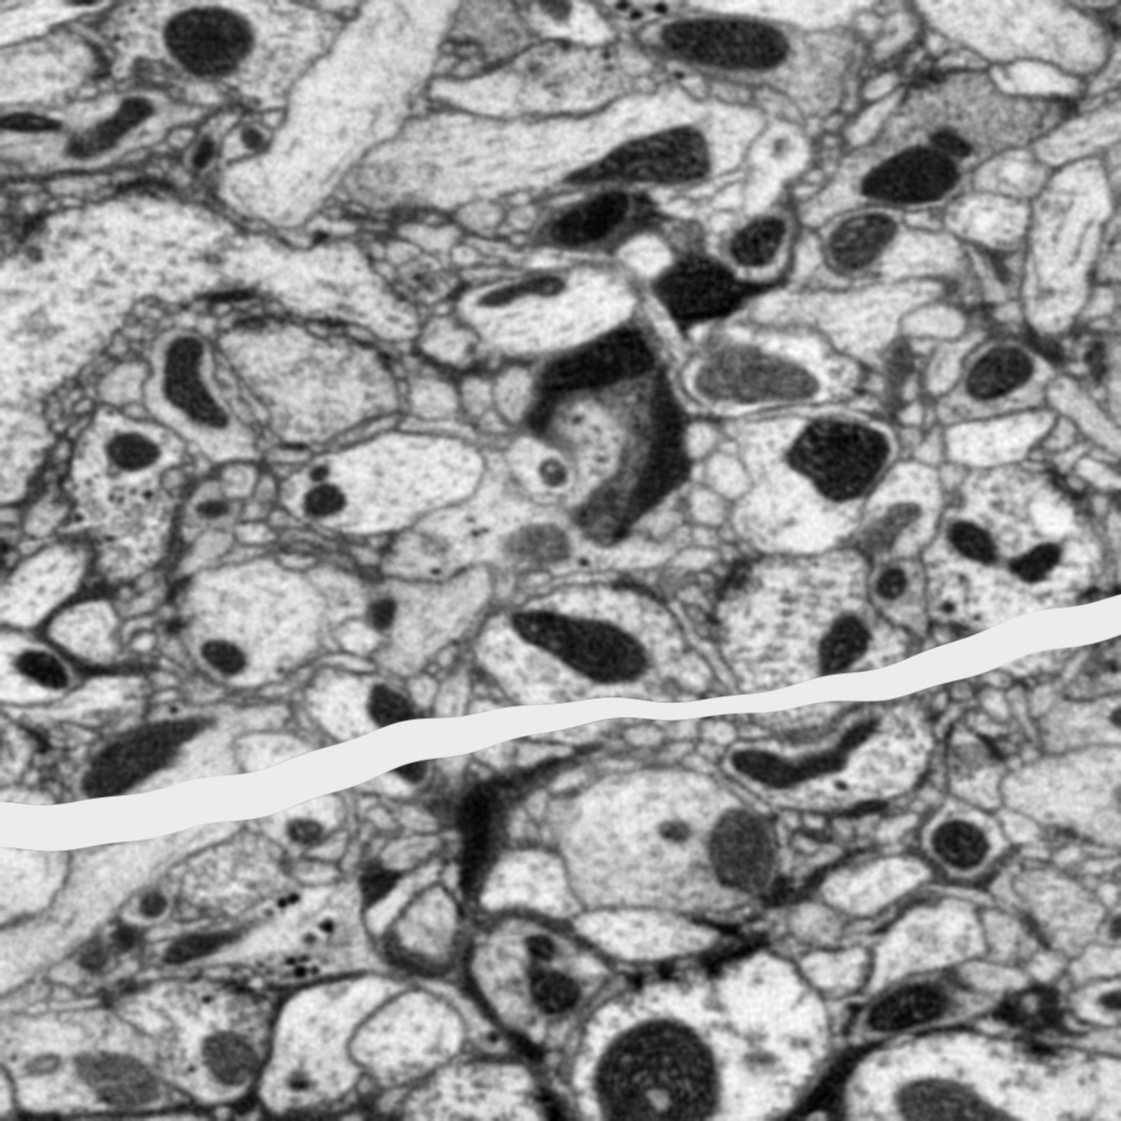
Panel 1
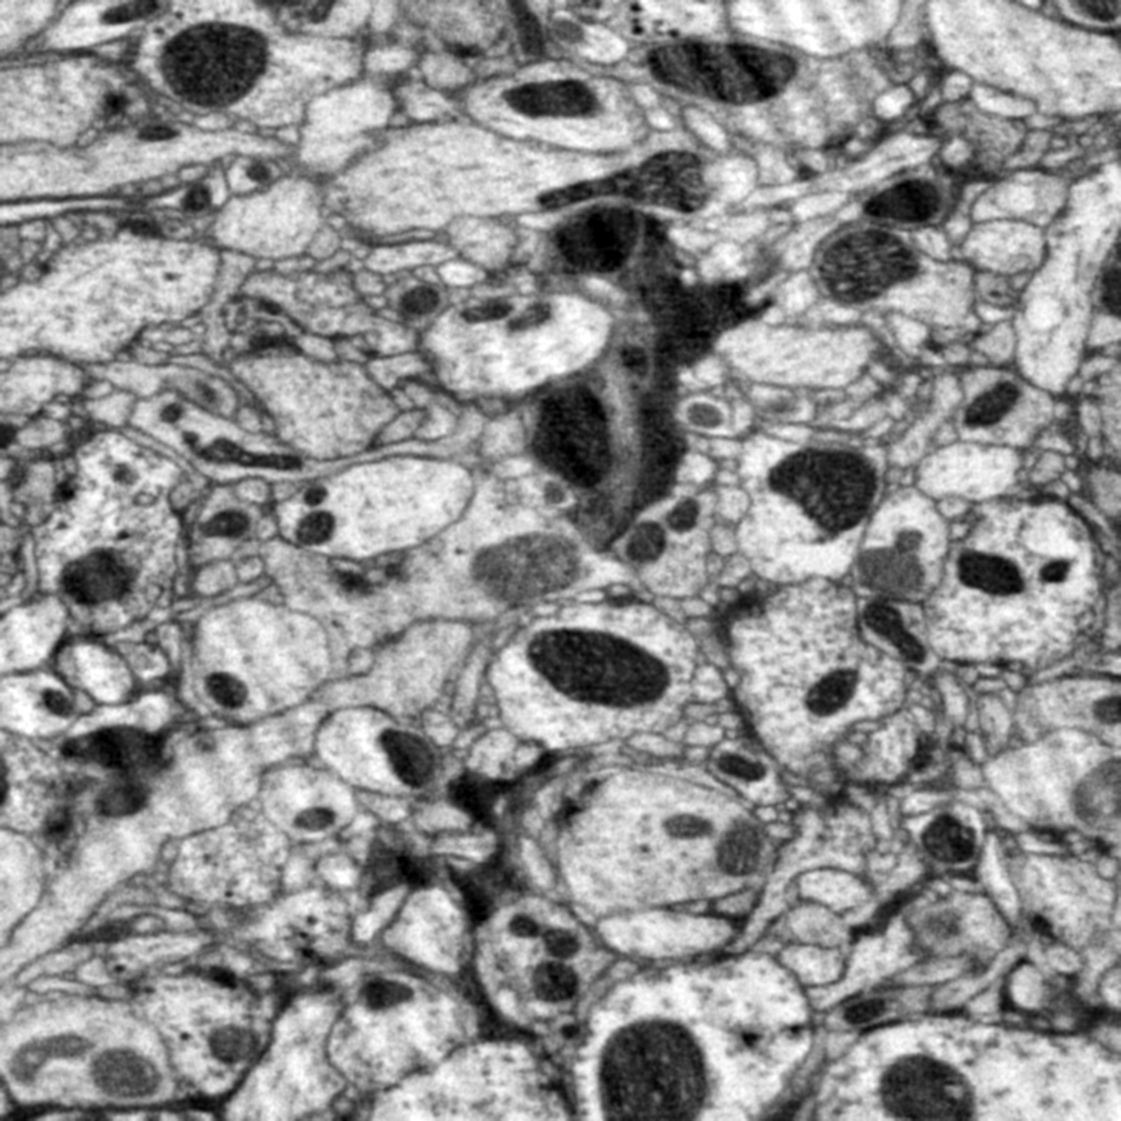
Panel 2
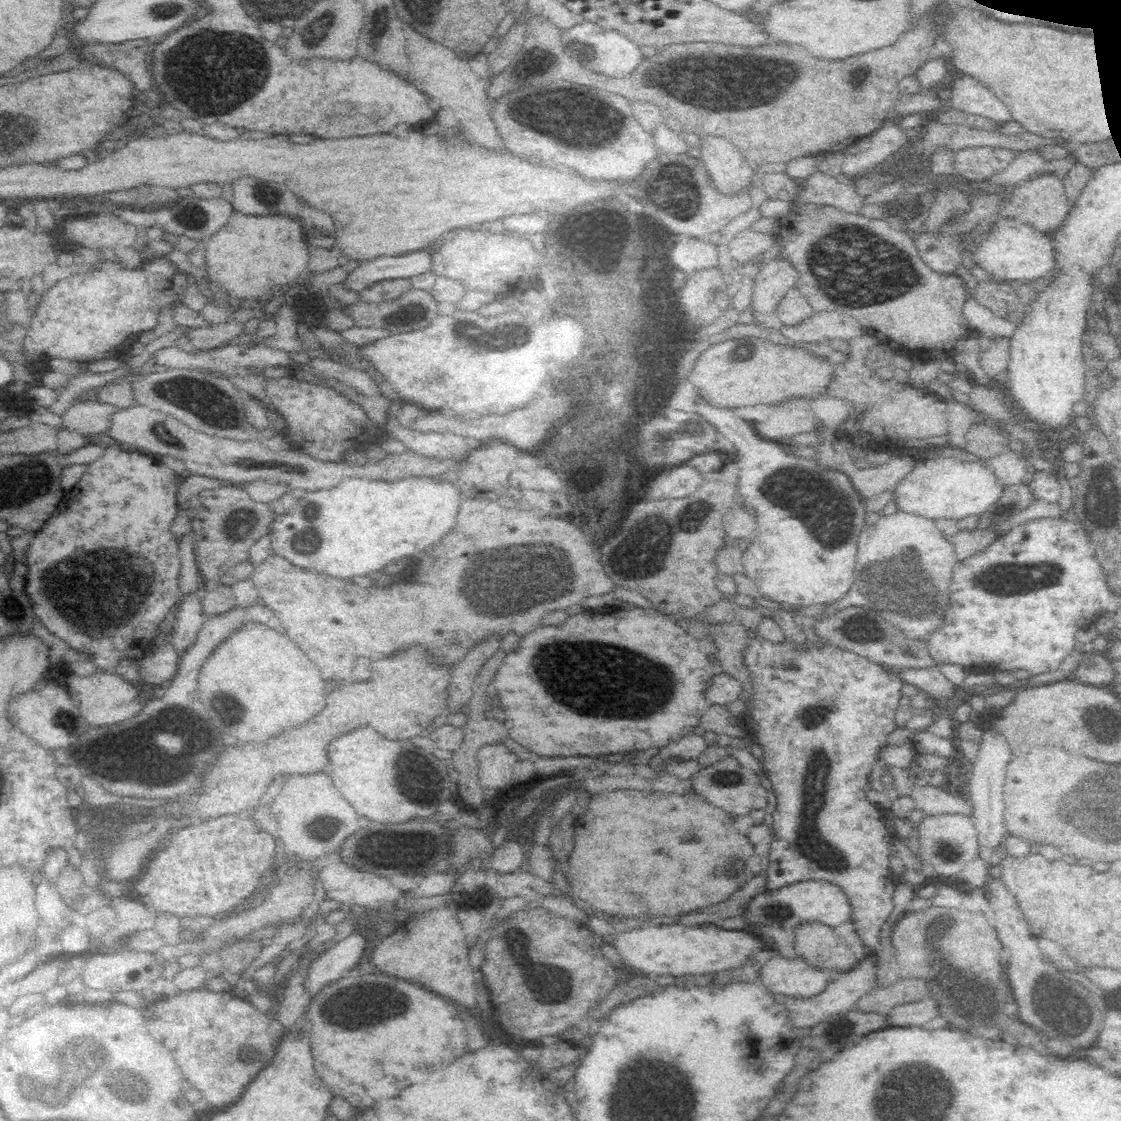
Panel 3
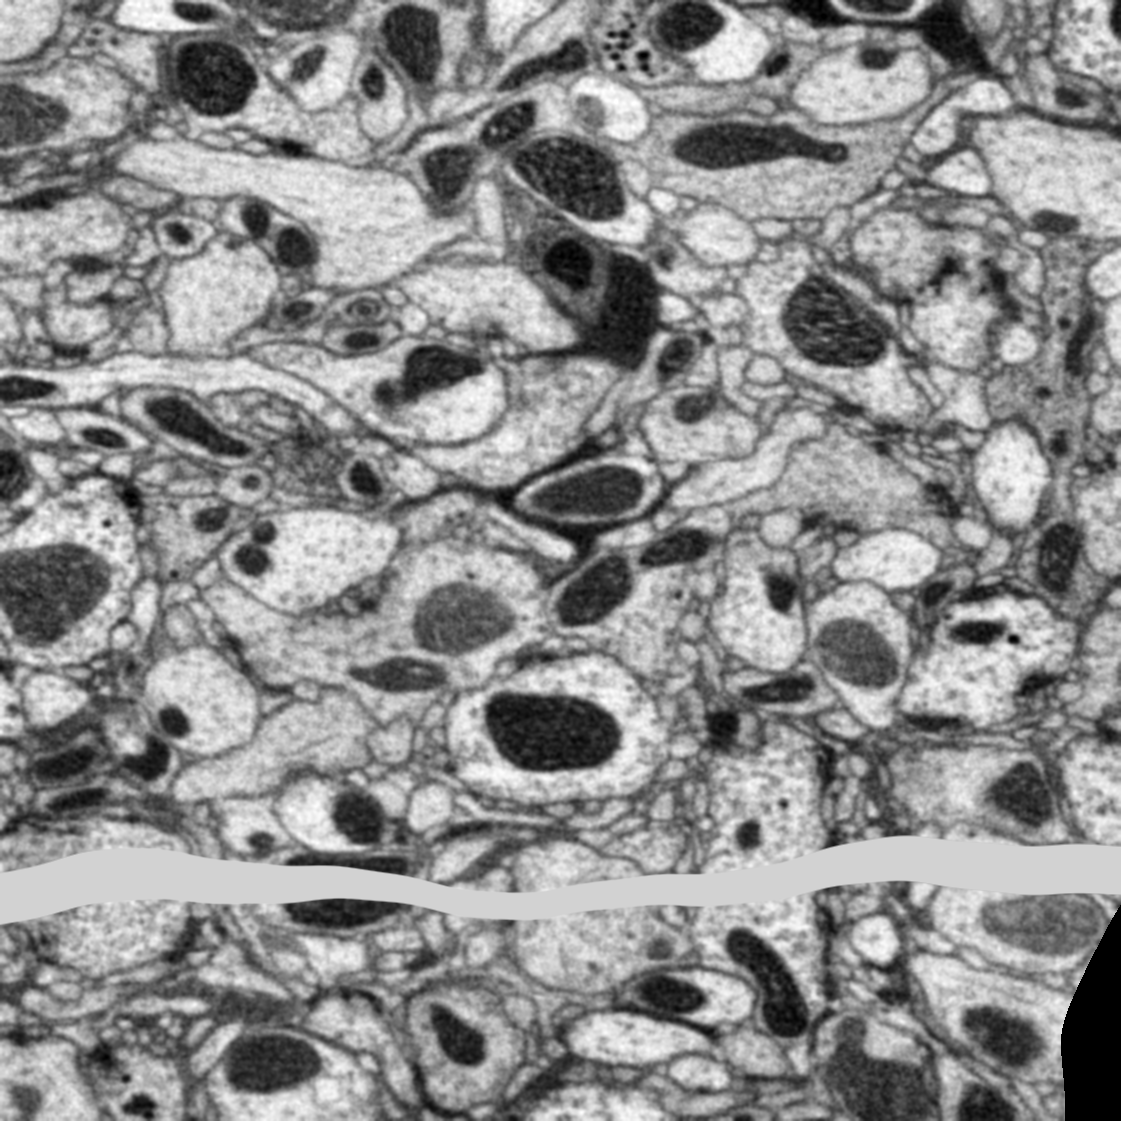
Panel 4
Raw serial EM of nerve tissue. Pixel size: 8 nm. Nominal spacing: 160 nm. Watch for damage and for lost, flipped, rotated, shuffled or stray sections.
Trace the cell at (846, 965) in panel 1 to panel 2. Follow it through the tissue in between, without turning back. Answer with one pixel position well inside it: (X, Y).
(817, 966)

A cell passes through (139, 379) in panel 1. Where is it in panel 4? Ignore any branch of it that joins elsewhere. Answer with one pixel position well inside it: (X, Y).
(41, 427)

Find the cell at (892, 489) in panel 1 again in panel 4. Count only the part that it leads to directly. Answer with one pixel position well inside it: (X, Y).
(856, 634)

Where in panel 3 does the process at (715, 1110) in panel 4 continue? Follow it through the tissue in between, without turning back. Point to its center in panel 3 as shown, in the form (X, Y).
(842, 994)

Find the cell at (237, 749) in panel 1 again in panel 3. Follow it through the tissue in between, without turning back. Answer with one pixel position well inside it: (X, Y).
(313, 818)

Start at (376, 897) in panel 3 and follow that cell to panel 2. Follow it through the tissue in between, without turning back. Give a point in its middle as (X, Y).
(338, 870)

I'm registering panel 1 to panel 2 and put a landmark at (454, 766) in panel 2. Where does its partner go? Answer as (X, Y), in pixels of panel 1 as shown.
(457, 785)

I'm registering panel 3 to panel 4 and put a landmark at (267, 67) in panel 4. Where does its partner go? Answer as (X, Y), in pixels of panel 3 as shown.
(271, 64)

